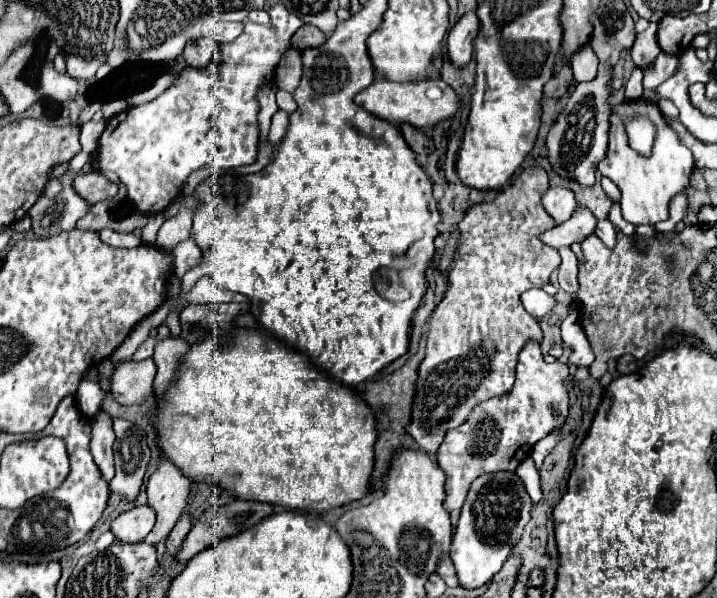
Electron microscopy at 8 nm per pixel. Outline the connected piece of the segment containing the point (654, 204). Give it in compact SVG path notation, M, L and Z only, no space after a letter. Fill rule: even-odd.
M623 101L613 107L611 113L611 129L609 129L609 149L607 157L599 163L599 171L609 177L617 187L621 189L621 211L625 221L631 225L649 225L655 227L657 223L669 219L669 203L677 193L683 193L691 183L691 173L695 169L693 153L681 145L677 133L665 123L661 111L653 103L645 101ZM625 117L647 117L653 121L657 133L653 151L649 157L641 157L635 153L627 143L627 131L625 131Z

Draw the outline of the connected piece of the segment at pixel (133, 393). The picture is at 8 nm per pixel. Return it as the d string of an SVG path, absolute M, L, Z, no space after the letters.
M153 359L119 363L111 377L111 397L121 405L141 405L153 395L153 379L157 367Z

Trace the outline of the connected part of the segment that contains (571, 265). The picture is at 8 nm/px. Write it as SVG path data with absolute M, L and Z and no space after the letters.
M559 249L561 255L561 267L559 267L559 285L565 293L575 295L579 291L579 283L577 283L577 259L573 255L571 249Z

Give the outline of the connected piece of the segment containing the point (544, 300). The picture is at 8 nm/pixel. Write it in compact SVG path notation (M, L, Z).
M543 289L525 291L525 293L521 295L521 301L523 301L523 307L525 307L533 317L539 317L539 319L547 317L547 315L553 311L553 307L557 305L557 301L555 301L551 295L547 295Z

